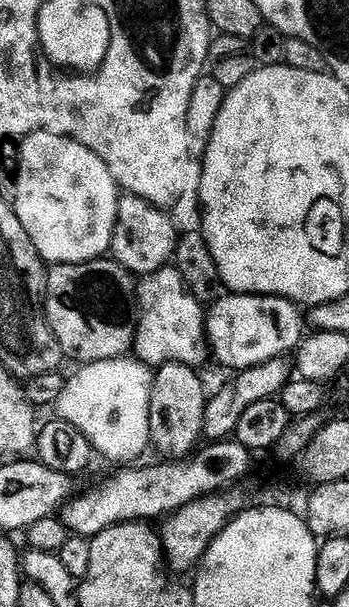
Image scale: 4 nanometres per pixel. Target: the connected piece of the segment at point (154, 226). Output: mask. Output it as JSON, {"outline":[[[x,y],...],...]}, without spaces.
{"outline":[[[123,193],[119,200],[114,238],[109,248],[111,259],[135,276],[148,275],[167,267],[174,257],[180,235],[179,228],[168,215],[167,211],[146,199]]]}

